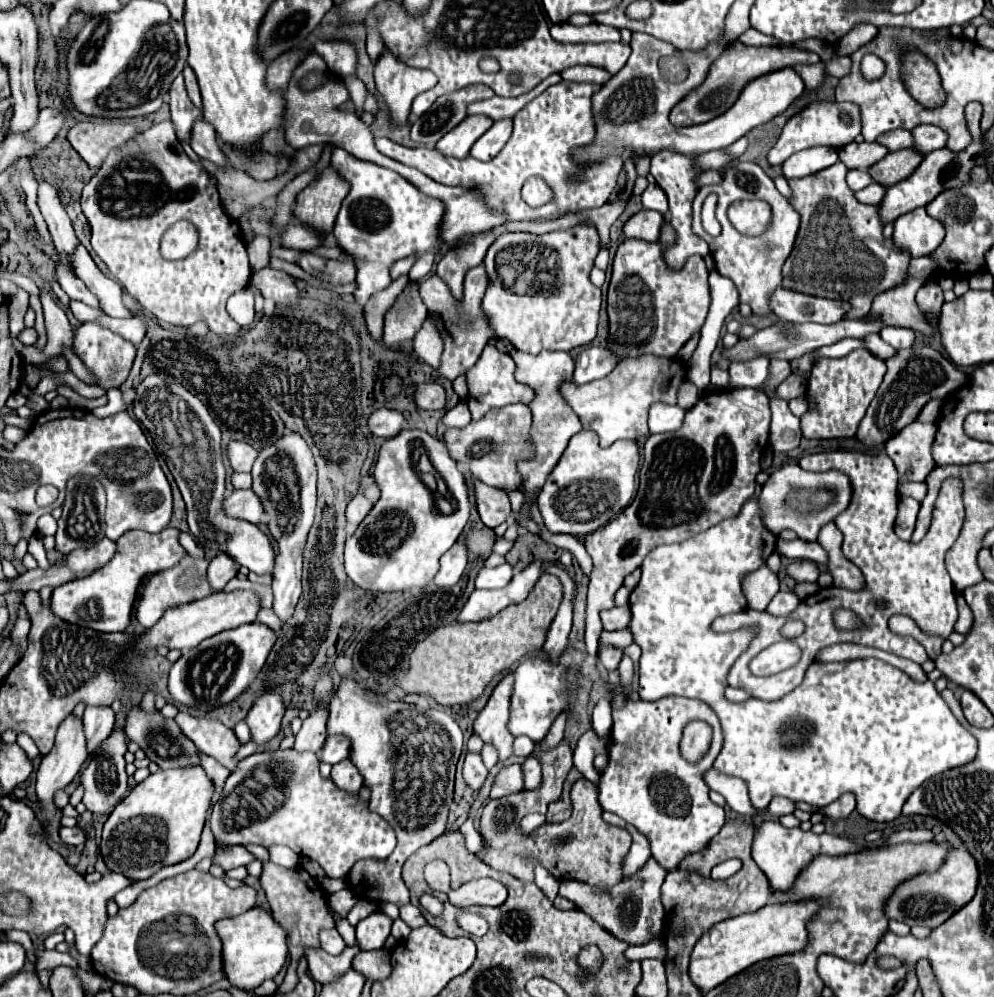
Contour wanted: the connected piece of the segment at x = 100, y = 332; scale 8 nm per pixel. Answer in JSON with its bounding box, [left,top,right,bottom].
[74,323,136,381]

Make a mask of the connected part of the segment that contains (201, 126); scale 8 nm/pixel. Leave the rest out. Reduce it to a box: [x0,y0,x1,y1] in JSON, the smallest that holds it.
[190,119,230,169]

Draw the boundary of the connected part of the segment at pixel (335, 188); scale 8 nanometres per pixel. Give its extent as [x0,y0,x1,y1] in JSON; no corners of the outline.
[296,165,350,233]

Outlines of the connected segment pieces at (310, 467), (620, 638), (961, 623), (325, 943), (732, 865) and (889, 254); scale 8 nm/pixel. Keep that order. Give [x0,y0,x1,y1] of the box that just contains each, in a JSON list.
[[252,431,316,625],[600,629,634,649],[954,595,973,634],[320,929,346,955],[712,859,740,879],[782,161,912,319]]

